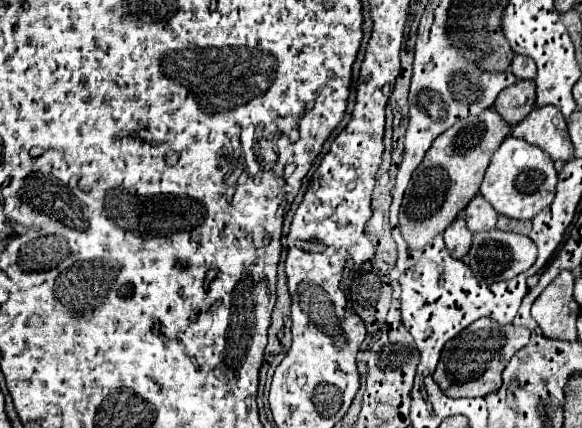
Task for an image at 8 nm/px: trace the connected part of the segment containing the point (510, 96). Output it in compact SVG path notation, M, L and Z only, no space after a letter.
M518 80L498 94L494 110L512 126L524 120L536 102L536 84L534 80Z

